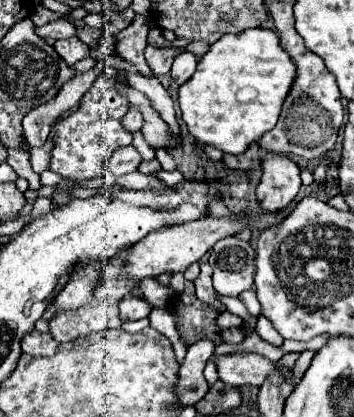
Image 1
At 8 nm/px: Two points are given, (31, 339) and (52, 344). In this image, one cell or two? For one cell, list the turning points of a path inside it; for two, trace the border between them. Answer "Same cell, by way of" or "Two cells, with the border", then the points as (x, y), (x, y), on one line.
Same cell, by way of (44, 350)

